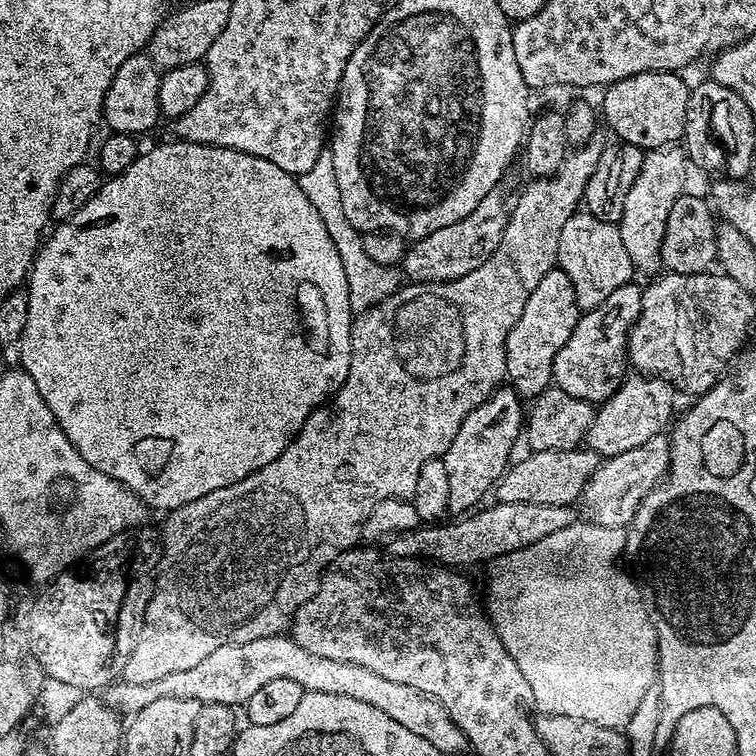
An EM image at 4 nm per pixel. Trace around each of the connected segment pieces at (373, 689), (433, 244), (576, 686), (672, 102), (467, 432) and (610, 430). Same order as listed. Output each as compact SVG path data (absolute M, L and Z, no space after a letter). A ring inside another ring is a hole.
M277 634L266 638L254 638L254 642L230 642L226 646L218 646L218 650L206 654L202 662L190 666L188 670L178 670L165 674L155 682L150 683L130 683L125 680L116 680L107 685L102 692L102 698L109 707L117 710L128 710L130 714L135 714L143 706L156 701L160 697L190 698L202 704L230 704L233 706L247 705L250 694L258 690L258 686L266 686L273 678L294 678L298 686L302 686L305 692L322 692L324 694L342 694L348 698L358 698L358 702L367 702L370 706L382 710L382 714L394 718L394 722L406 726L410 734L418 738L424 738L430 742L430 746L436 747L443 754L449 752L460 752L463 748L469 747L468 740L458 730L458 726L450 718L450 714L434 698L414 690L414 686L402 686L402 682L390 682L390 678L381 678L379 674L374 674L374 670L366 670L366 666L354 666L354 662L334 662L334 658L322 658L318 654L310 654L310 650L302 650L292 640L291 635Z
M499 187L490 190L462 222L454 222L450 226L442 226L442 230L434 230L434 234L413 239L407 245L402 261L402 269L409 281L418 284L441 284L454 278L462 278L462 274L470 274L470 270L478 270L498 250L498 242L502 242L504 228L508 225L509 205L504 205L503 191Z
M577 522L566 526L562 530L554 530L554 534L546 534L538 542L526 546L522 550L514 550L505 556L499 556L494 561L496 576L489 586L488 592L492 597L486 600L486 612L492 621L492 626L500 635L502 646L518 662L522 670L522 678L530 682L532 699L537 705L544 707L545 713L553 716L573 716L574 718L586 718L586 722L598 722L598 726L606 726L617 730L623 729L630 722L631 715L638 707L642 694L646 688L653 684L656 674L656 636L652 633L652 623L648 621L648 615L644 609L644 603L640 597L640 588L627 571L616 565L616 559L621 559L624 550L625 529L611 528L610 526L598 526L587 522Z
M643 72L607 85L602 120L612 127L613 137L642 149L672 146L684 135L690 84L674 72Z
M511 386L497 388L486 402L466 414L466 422L462 422L458 434L454 434L454 442L450 442L442 457L446 474L450 474L448 507L453 513L464 514L475 509L481 503L479 500L487 492L489 495L493 491L496 481L503 476L510 463L508 455L511 454L516 439L519 436L521 439L525 420L525 405Z
M632 374L621 381L620 388L597 407L595 418L585 436L587 447L601 457L617 456L661 435L673 421L676 390L657 376Z

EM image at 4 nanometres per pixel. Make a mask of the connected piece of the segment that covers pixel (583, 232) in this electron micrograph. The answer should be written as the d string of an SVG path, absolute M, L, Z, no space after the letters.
M577 210L562 226L562 238L558 238L559 268L570 278L570 286L574 286L576 304L587 310L606 302L618 286L629 283L633 279L634 269L630 254L626 254L626 246L622 246L622 234L619 227L610 222L602 222L594 218L587 210Z

